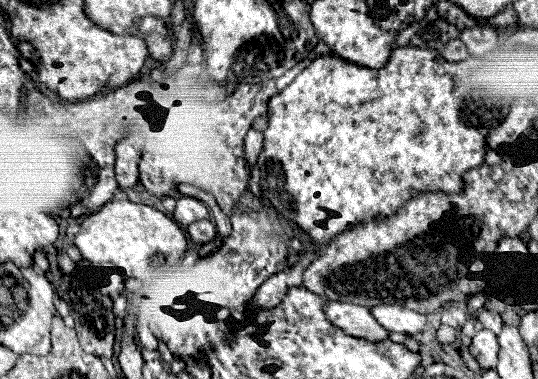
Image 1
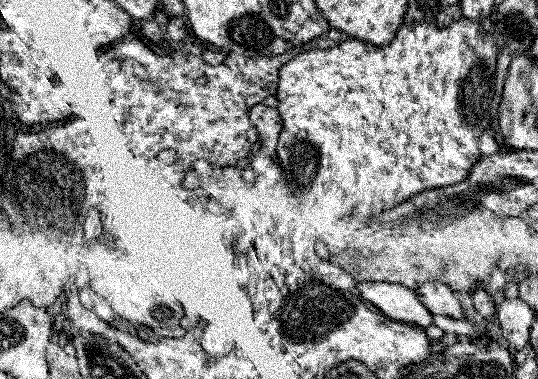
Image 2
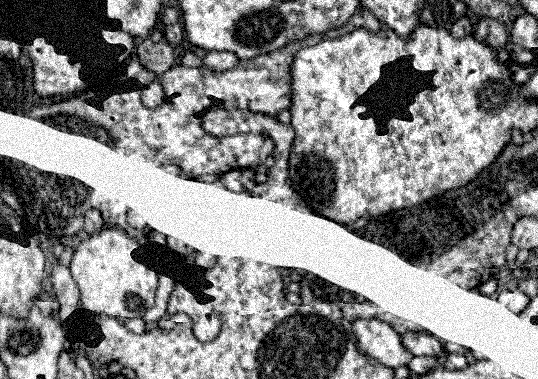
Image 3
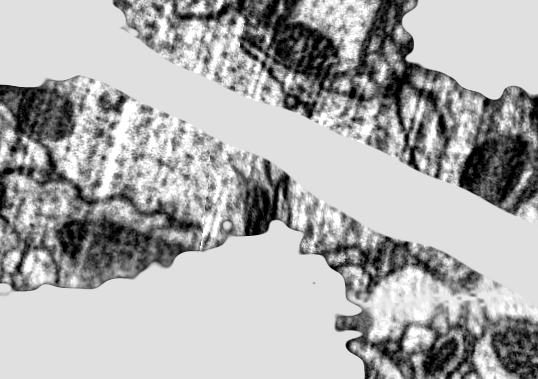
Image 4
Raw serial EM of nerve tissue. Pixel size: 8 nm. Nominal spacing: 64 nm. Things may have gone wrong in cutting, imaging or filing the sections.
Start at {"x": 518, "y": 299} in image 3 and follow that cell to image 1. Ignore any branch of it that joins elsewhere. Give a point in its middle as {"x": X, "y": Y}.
{"x": 484, "y": 347}

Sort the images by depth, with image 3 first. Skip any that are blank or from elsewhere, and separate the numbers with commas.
3, 2, 1, 4

